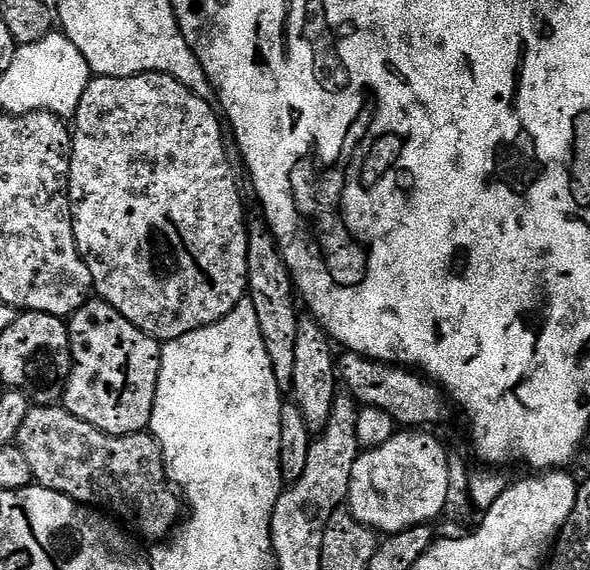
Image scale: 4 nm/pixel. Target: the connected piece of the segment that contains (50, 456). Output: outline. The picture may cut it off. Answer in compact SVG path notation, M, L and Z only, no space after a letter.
M34 406L31 407L19 430L16 444L21 448L24 458L28 458L28 466L32 466L35 485L64 494L75 500L77 504L105 510L123 525L131 524L132 527L139 528L146 536L167 535L166 537L169 537L175 531L179 523L178 500L180 504L180 496L166 475L162 448L153 436L149 434L109 436L88 426L88 422L76 418L71 412L67 412L65 407Z

